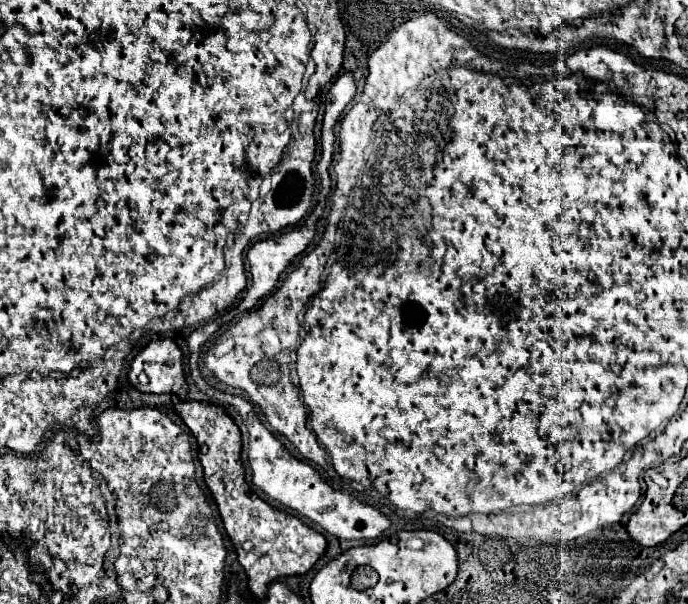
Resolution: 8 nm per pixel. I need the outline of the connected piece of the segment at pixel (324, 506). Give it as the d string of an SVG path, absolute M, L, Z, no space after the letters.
M249 430L249 464L253 472L253 484L259 490L263 490L279 504L293 508L301 516L317 522L335 538L373 540L391 526L391 522L377 508L357 502L351 494L327 486L307 462L291 456L289 450L269 430Z

